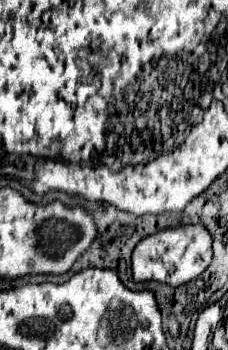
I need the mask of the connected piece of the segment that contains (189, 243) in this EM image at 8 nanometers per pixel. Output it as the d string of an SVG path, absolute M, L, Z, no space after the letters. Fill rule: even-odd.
M184 225L176 229L164 229L148 239L142 239L132 253L134 281L160 281L170 287L184 285L196 279L212 261L212 237L202 225Z

